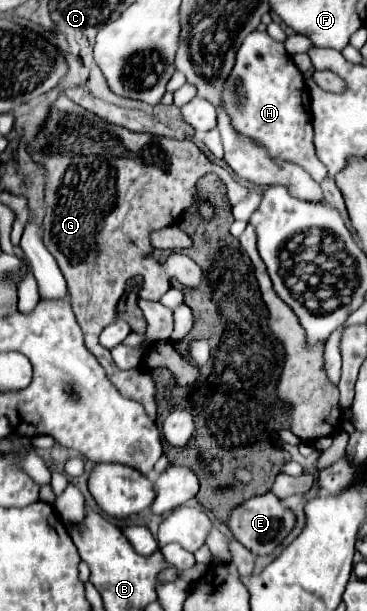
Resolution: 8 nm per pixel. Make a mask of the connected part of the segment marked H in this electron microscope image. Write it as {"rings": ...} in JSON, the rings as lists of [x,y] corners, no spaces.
{"rings":[[[259,30],[251,32],[237,52],[235,68],[223,88],[223,100],[233,120],[233,128],[237,132],[247,134],[257,142],[261,142],[261,146],[265,146],[271,156],[303,166],[317,182],[325,178],[327,170],[321,164],[321,160],[315,156],[315,148],[313,148],[313,126],[311,126],[311,110],[309,110],[309,94],[307,94],[305,78],[281,42],[273,40],[267,32],[259,32]]]}

